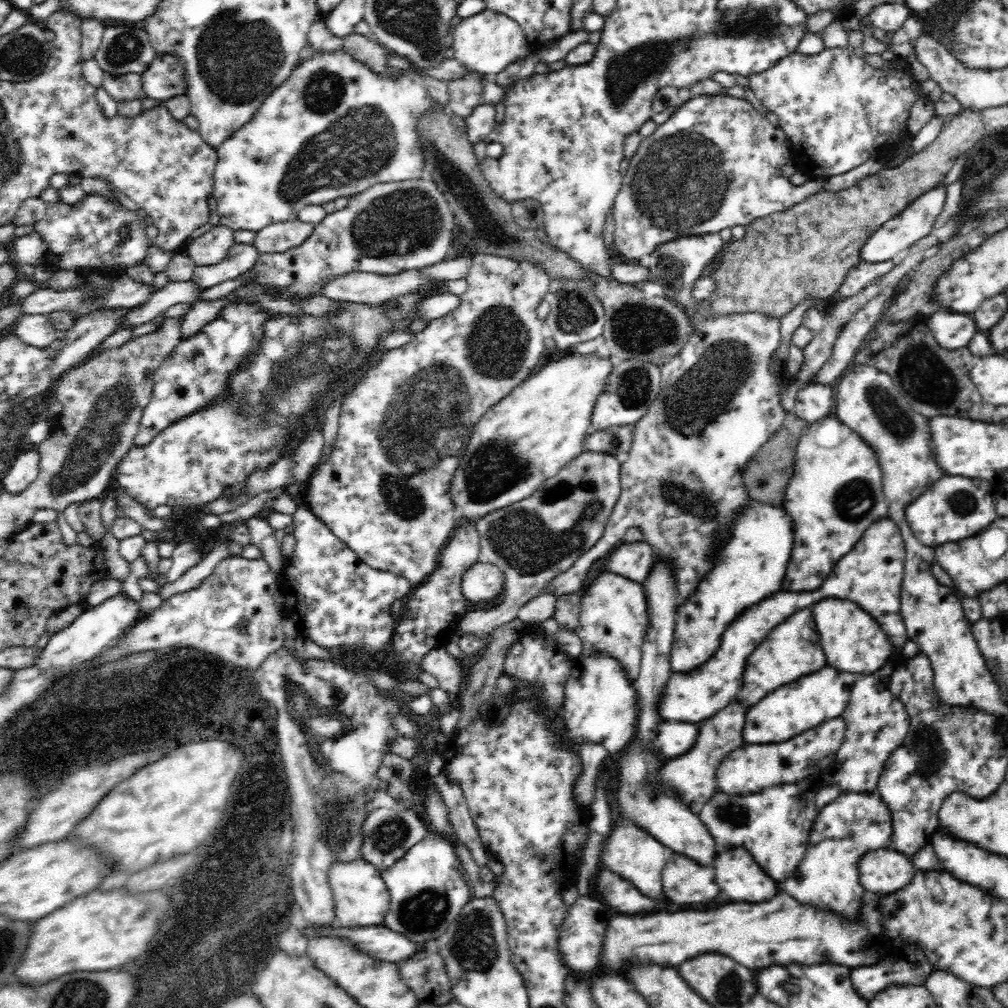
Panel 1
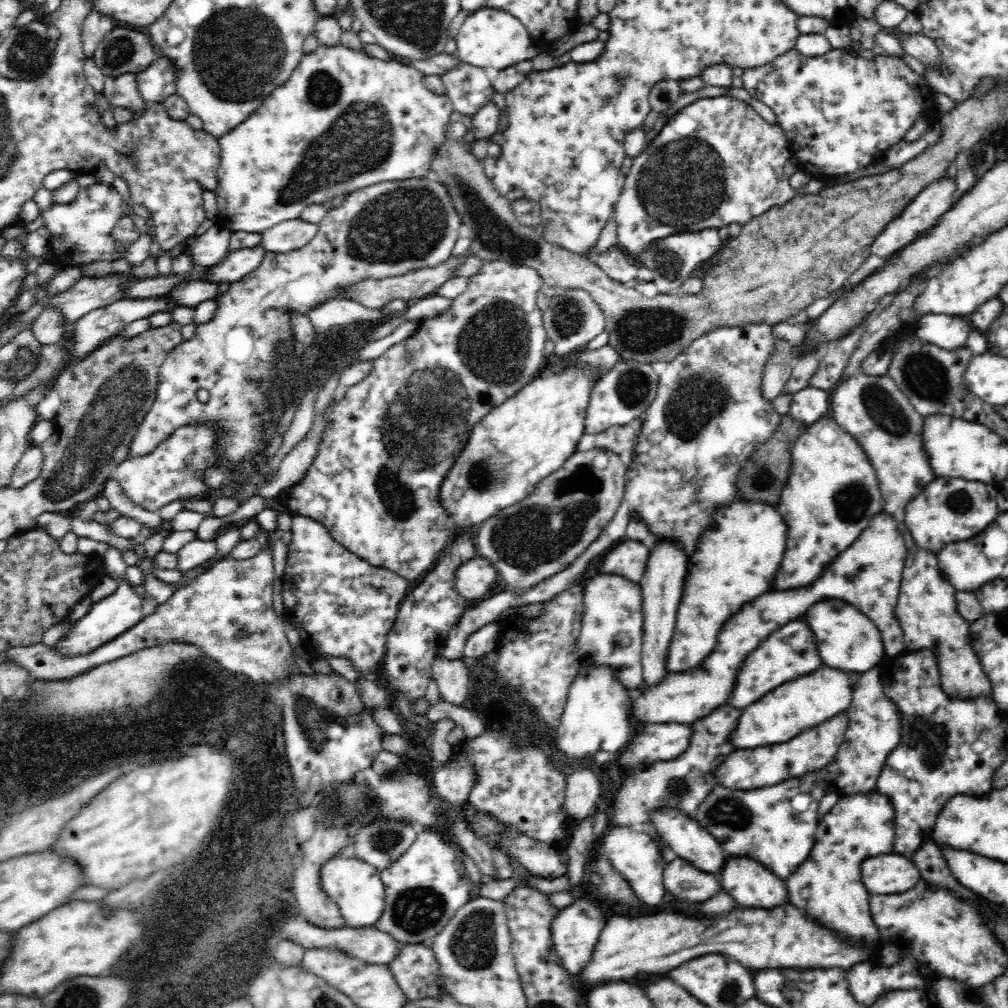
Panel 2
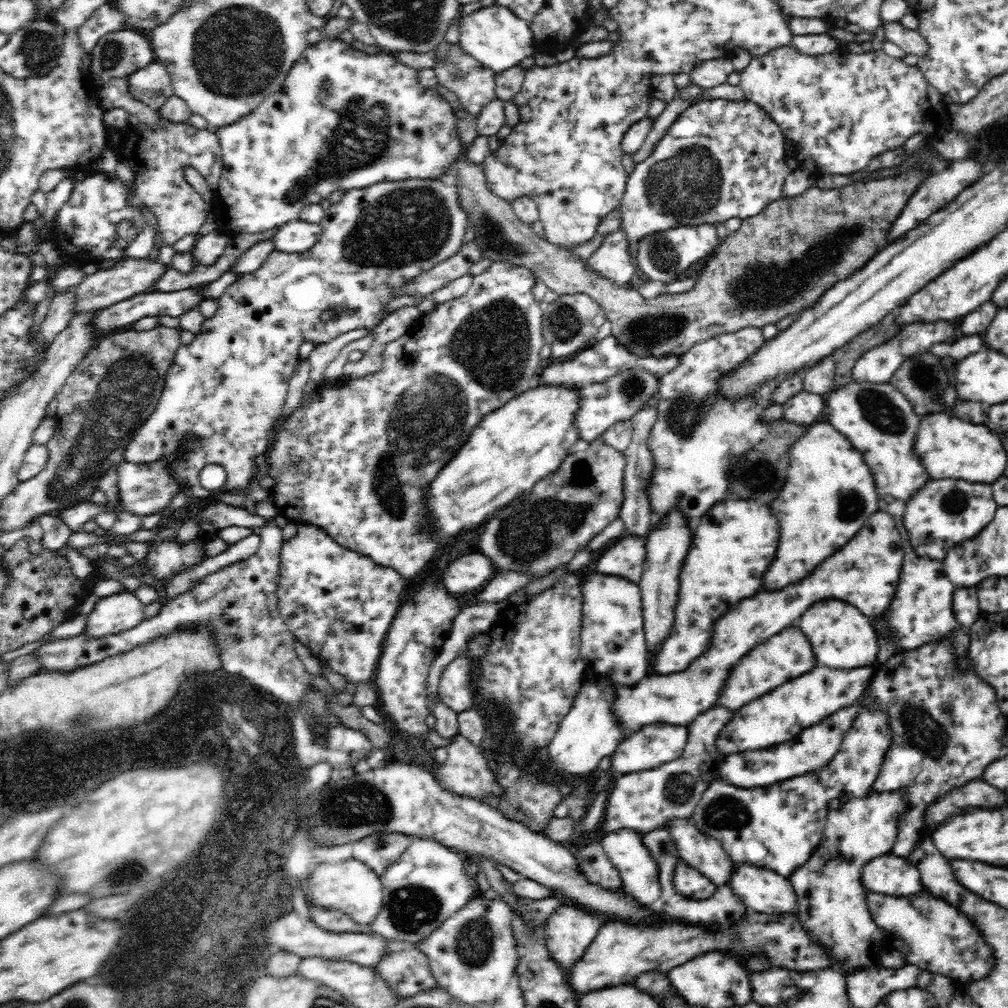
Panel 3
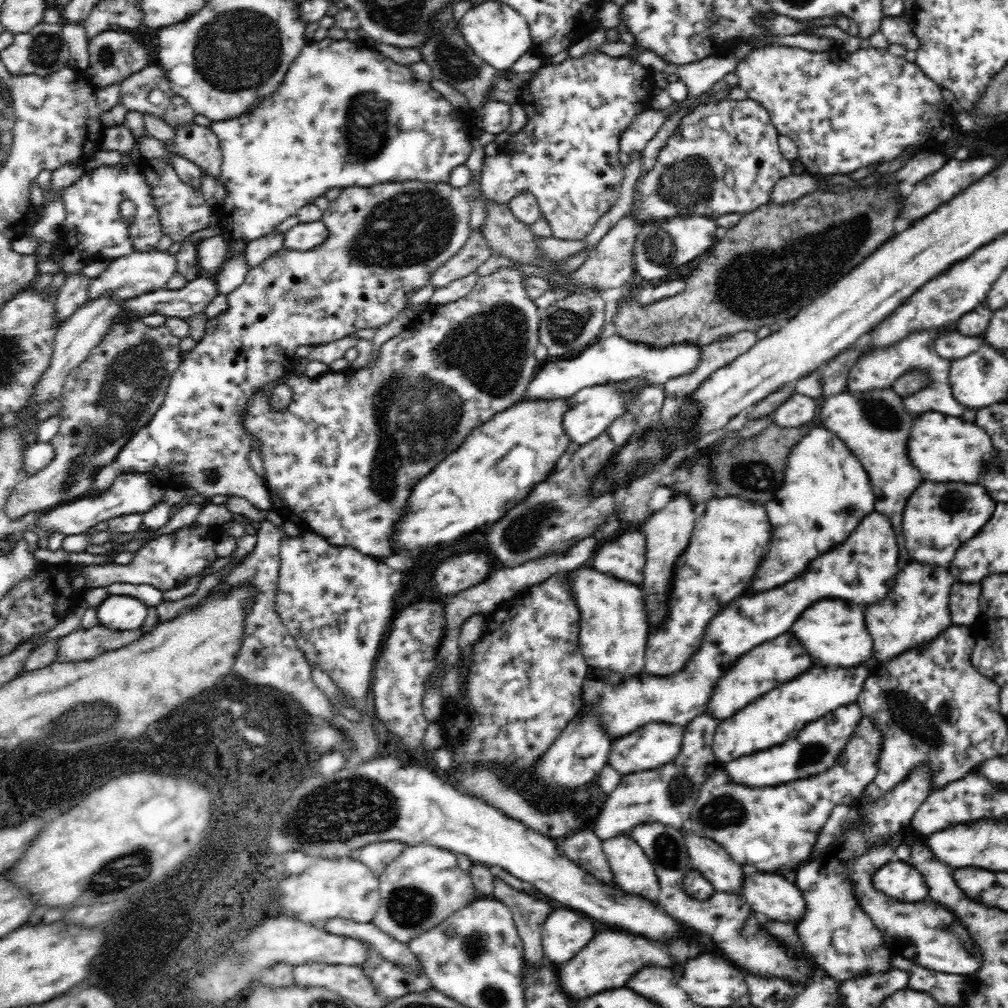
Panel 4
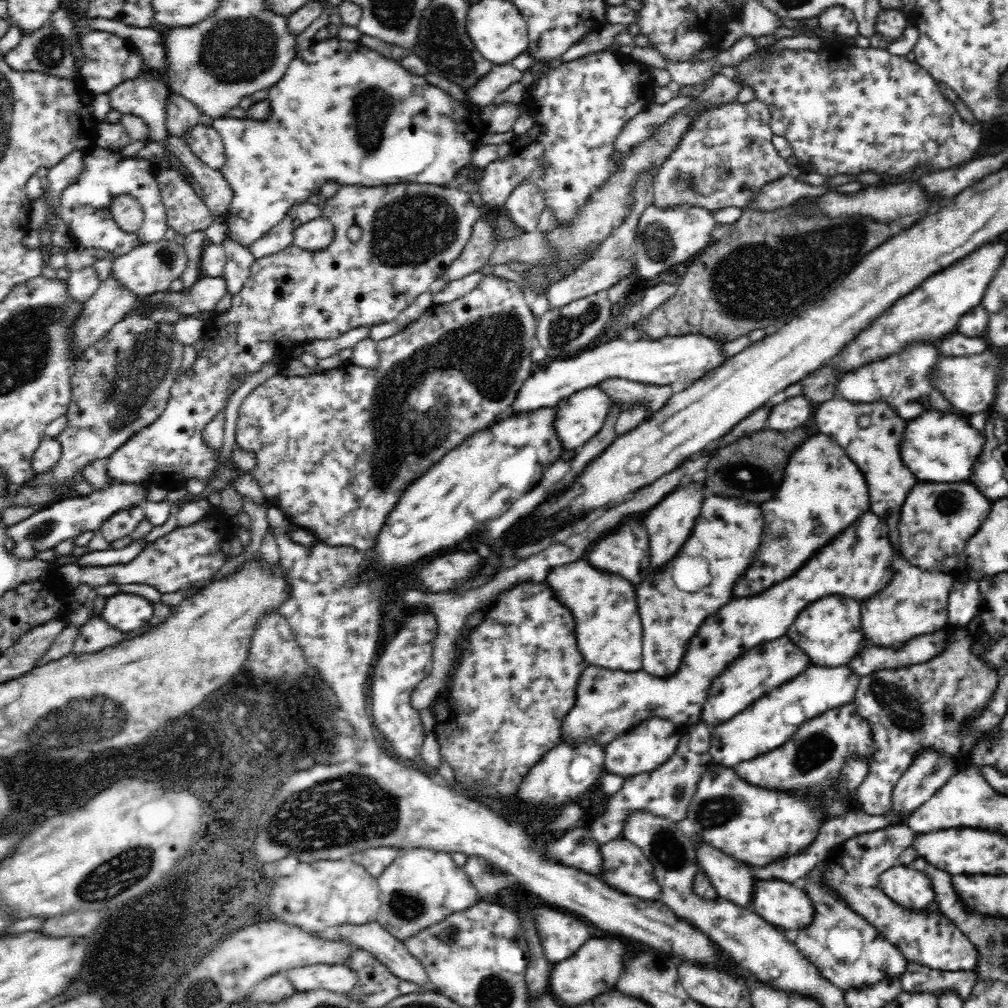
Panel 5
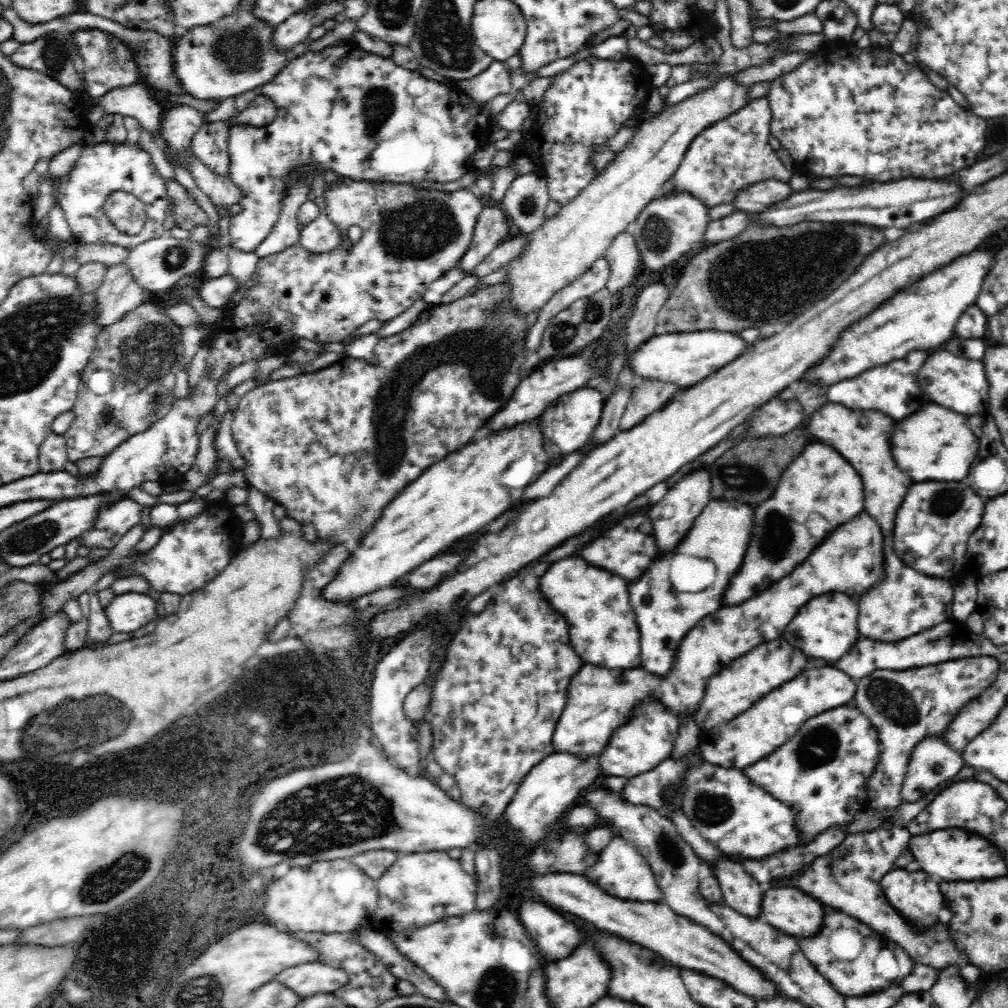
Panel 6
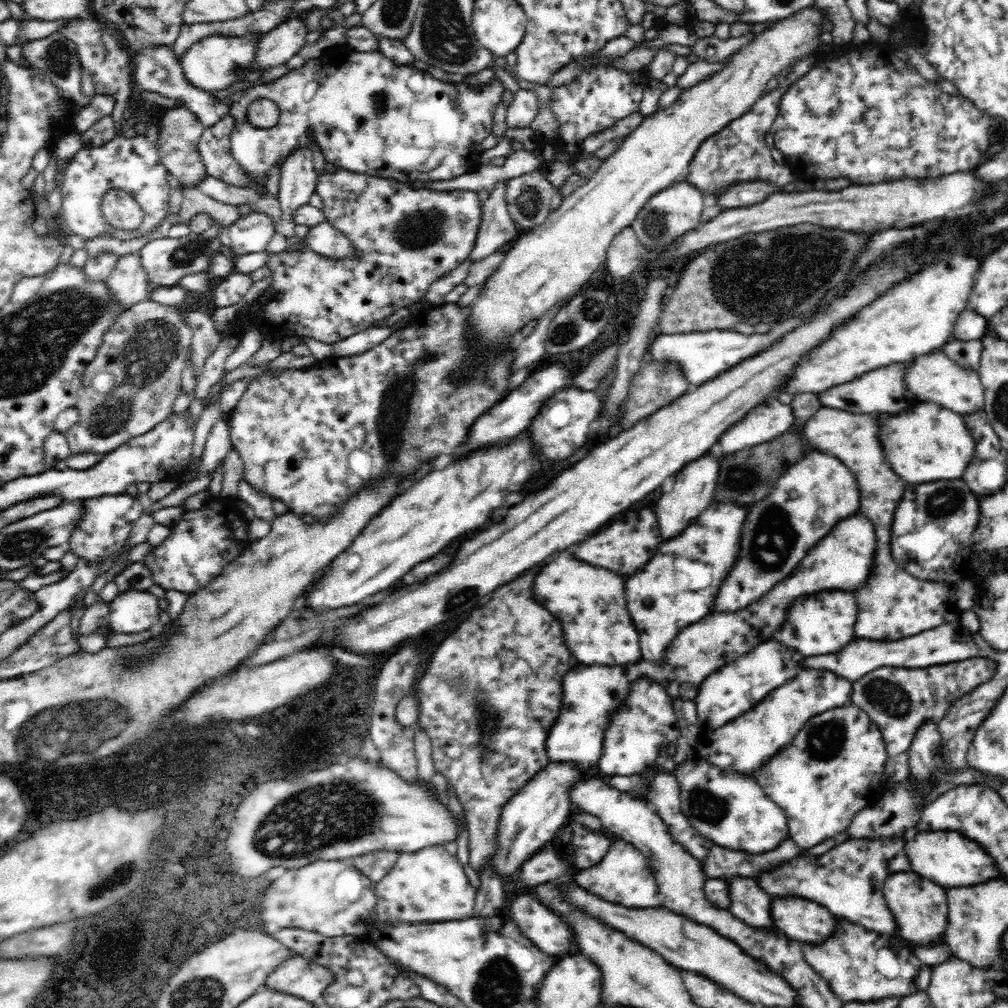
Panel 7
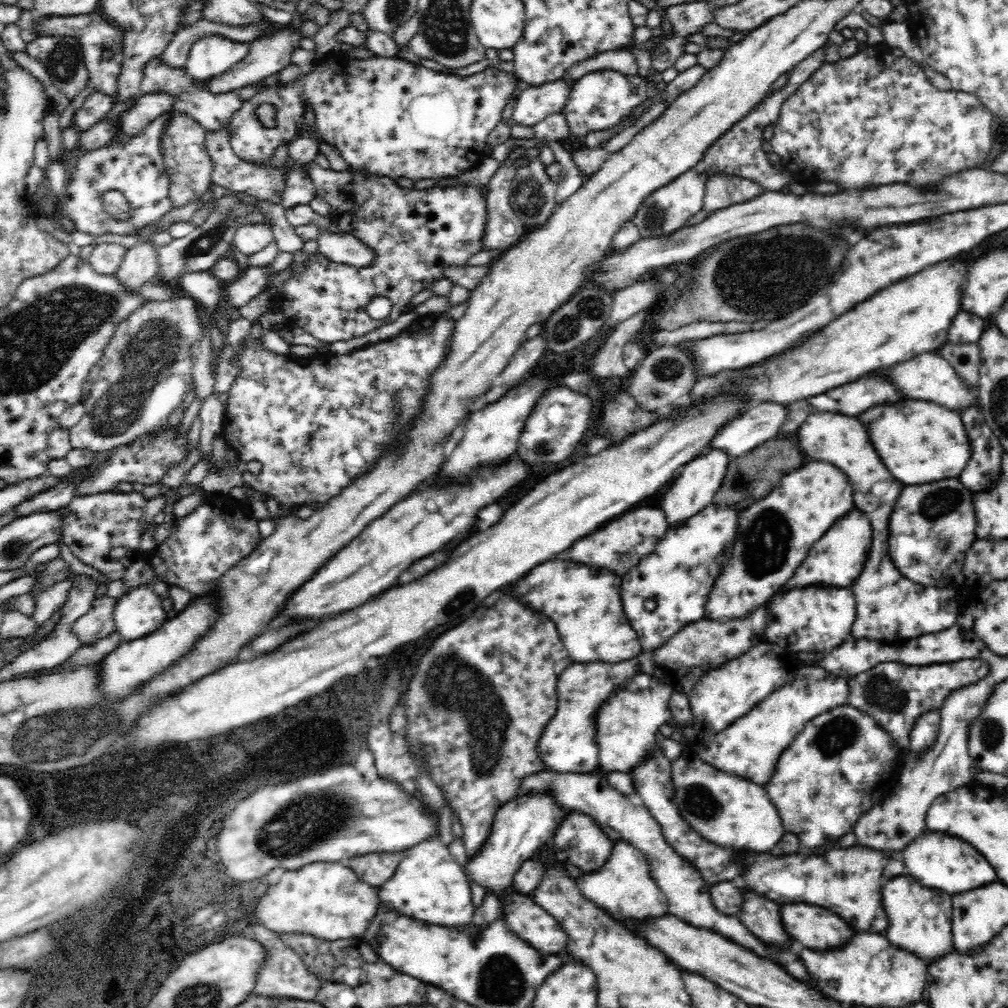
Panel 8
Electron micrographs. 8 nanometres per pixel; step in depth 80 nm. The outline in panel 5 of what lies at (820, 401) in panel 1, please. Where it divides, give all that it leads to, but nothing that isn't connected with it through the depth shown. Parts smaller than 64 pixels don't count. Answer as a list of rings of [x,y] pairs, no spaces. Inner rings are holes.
[[[799,395],[769,408],[764,428],[774,431],[791,431],[802,426],[804,422],[808,422],[813,412],[814,409],[811,409],[807,399]]]

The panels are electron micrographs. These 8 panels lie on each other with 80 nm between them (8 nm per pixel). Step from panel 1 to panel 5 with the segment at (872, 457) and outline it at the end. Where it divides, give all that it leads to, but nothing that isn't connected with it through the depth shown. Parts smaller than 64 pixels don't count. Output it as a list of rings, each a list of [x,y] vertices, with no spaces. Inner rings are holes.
[[[825,433],[808,436],[791,454],[774,498],[760,506],[766,520],[766,536],[758,556],[754,556],[754,564],[750,564],[750,572],[734,588],[733,596],[751,597],[790,578],[818,548],[832,542],[844,528],[869,511],[868,504],[866,480],[844,449]]]

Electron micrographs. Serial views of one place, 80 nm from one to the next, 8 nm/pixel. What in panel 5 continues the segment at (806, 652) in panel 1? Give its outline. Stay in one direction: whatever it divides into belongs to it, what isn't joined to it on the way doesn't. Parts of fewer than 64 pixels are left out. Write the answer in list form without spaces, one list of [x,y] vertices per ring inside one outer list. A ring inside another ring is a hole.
[[[788,636],[751,648],[725,668],[726,672],[721,672],[722,676],[718,676],[718,680],[713,680],[714,684],[710,684],[710,700],[706,700],[700,720],[710,726],[724,724],[726,720],[734,718],[738,712],[746,710],[752,702],[784,684],[786,680],[796,678],[810,667],[810,662],[811,659],[796,644],[792,644]]]

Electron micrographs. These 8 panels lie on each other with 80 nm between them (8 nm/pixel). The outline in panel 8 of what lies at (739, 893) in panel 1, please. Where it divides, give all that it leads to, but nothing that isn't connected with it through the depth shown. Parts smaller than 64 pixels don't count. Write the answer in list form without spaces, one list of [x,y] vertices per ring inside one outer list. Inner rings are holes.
[[[806,903],[780,906],[782,925],[799,947],[827,951],[843,947],[857,930],[830,909]]]

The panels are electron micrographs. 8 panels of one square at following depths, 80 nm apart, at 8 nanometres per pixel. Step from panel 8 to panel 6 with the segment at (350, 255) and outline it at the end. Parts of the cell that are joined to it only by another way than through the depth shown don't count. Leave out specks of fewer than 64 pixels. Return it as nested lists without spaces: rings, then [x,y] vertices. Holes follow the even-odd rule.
[[[322,176],[322,180],[314,180],[311,191],[316,195],[314,203],[318,206],[320,214],[315,221],[305,225],[304,229],[300,231],[299,244],[316,254],[333,251],[342,245],[344,240],[339,228],[326,215],[322,195],[326,184],[324,176]]]

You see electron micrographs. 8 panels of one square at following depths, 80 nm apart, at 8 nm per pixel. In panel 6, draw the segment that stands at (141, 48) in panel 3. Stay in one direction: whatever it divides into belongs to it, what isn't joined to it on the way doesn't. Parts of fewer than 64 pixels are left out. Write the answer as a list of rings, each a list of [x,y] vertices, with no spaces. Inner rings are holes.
[[[83,28],[70,35],[84,62],[85,86],[89,94],[98,98],[115,88],[124,88],[139,82],[138,67],[132,60],[133,49],[128,49],[122,40],[100,28]]]

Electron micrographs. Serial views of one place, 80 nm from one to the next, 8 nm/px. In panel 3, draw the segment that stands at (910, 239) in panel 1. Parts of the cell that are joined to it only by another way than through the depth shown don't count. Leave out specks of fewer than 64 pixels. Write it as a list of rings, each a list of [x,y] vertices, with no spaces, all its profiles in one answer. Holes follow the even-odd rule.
[[[960,159],[960,162],[955,162],[954,160],[950,162],[944,170],[934,172],[929,179],[924,180],[921,186],[917,188],[917,192],[914,192],[914,195],[909,198],[909,202],[902,208],[898,220],[893,222],[889,236],[882,245],[888,242],[894,242],[894,240],[900,238],[902,234],[906,234],[908,230],[916,228],[920,222],[924,222],[926,218],[930,217],[930,214],[934,214],[934,212],[938,212],[940,208],[944,208],[948,202],[952,202],[954,198],[958,197],[966,187],[976,182],[976,180],[984,174],[983,170],[984,164],[980,164],[980,162]]]

